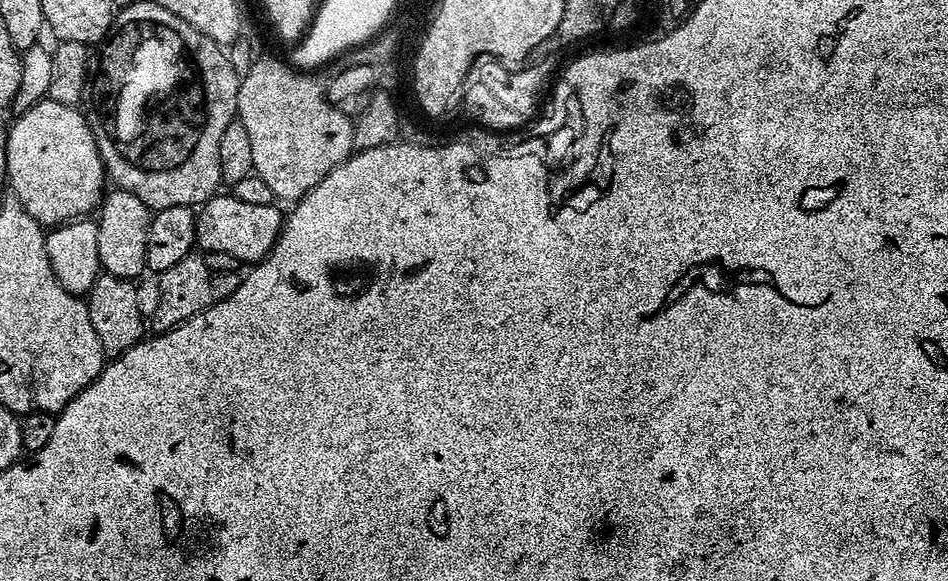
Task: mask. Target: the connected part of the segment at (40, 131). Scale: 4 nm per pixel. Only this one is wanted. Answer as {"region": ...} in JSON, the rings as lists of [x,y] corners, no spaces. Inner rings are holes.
{"region":[[[45,98],[30,110],[19,113],[12,128],[7,129],[6,179],[12,187],[11,195],[22,202],[26,214],[30,214],[30,218],[37,220],[41,226],[66,224],[87,217],[99,209],[100,201],[106,195],[106,173],[92,125],[89,117],[84,117],[79,110],[79,107]]]}

